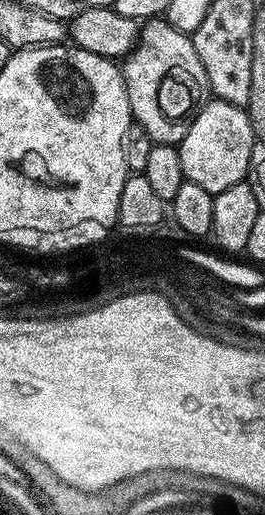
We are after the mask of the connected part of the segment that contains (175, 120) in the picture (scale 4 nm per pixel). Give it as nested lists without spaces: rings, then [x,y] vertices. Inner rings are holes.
[[[162,17],[143,22],[121,72],[126,80],[133,122],[139,123],[154,143],[181,143],[204,99],[206,74],[200,57],[196,57],[193,38],[185,31],[176,30]]]

